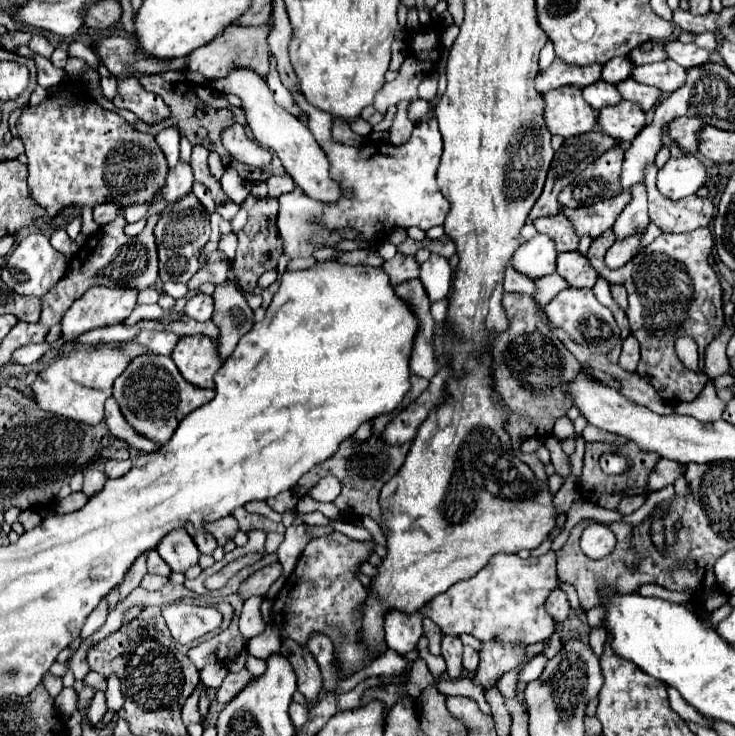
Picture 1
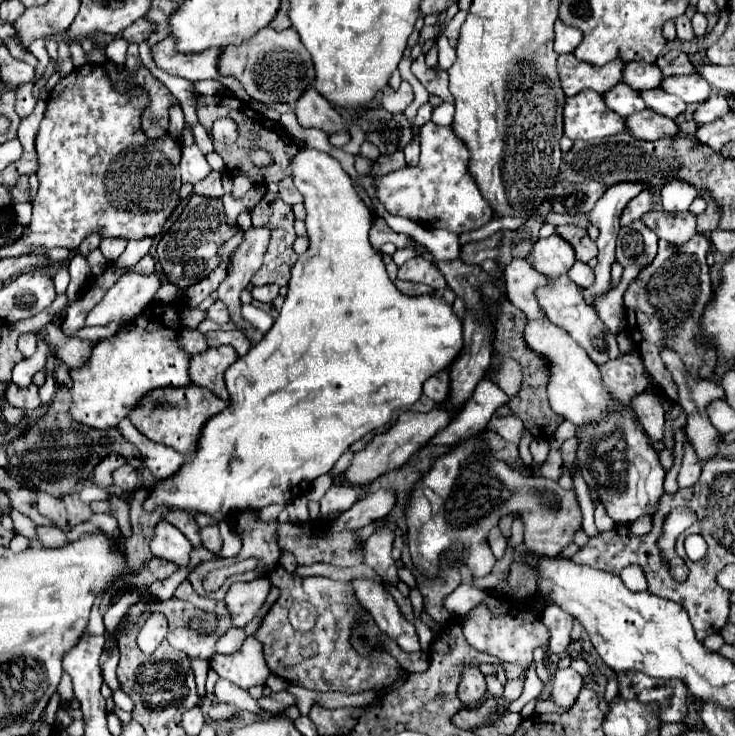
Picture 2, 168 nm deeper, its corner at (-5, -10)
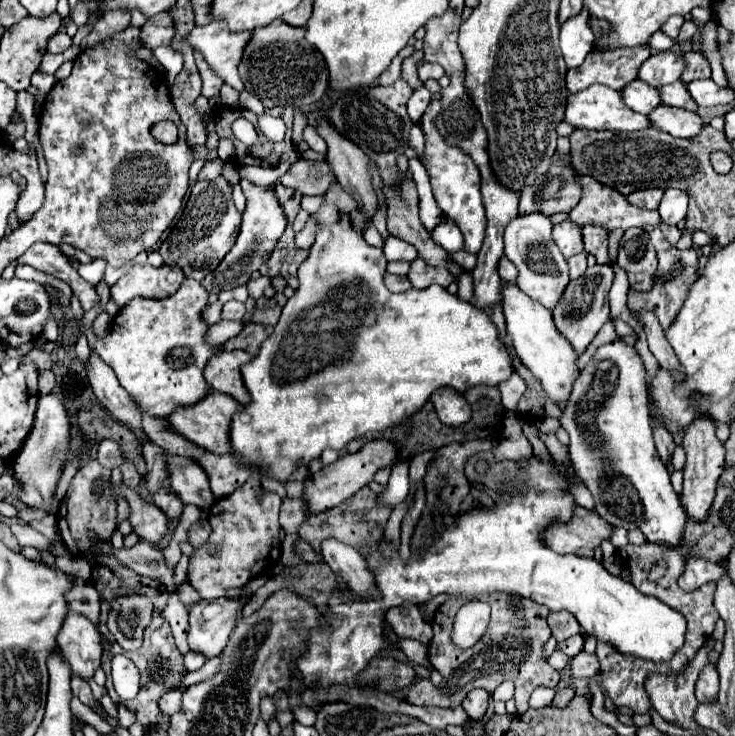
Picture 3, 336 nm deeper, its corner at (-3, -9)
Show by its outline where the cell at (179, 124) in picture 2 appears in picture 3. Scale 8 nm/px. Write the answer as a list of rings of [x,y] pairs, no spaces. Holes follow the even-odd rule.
[[[161,48],[153,49],[153,56],[157,56],[157,60],[167,68],[167,82],[171,84],[173,78],[179,74],[179,70],[183,68],[183,56],[181,52],[173,50],[173,48]]]

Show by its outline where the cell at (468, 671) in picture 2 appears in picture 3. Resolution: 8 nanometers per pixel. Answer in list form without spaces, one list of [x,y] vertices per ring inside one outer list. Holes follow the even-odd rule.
[[[475,688],[467,694],[467,698],[463,700],[461,706],[463,706],[463,710],[467,712],[469,718],[481,720],[487,712],[487,706],[489,706],[489,694],[483,688]]]

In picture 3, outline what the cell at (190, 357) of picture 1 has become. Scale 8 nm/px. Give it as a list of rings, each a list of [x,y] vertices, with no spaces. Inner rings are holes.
[[[243,350],[223,352],[221,356],[215,356],[215,358],[211,358],[211,362],[207,362],[205,378],[213,390],[229,394],[237,402],[247,404],[247,402],[251,402],[251,396],[243,384],[241,366],[251,360],[253,360],[253,356]]]

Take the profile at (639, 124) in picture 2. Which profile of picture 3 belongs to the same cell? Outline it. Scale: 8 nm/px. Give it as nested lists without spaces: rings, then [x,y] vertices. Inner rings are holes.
[[[657,106],[649,114],[655,128],[669,132],[675,138],[693,138],[703,130],[703,120],[697,112],[687,112],[673,106]]]

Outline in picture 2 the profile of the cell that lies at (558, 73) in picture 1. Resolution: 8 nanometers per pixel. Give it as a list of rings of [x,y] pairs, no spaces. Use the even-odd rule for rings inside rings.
[[[571,53],[559,55],[557,71],[561,79],[561,89],[567,97],[577,95],[583,89],[593,89],[605,93],[621,81],[625,63],[607,63],[605,67],[593,67],[591,63],[577,61]]]

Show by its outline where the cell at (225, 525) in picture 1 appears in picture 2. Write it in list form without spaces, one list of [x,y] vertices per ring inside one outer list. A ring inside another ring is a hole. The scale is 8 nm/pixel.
[[[207,525],[201,529],[201,539],[203,539],[203,547],[213,551],[213,553],[219,553],[221,547],[223,547],[223,541],[221,541],[221,533],[219,533],[219,527],[217,525]]]

